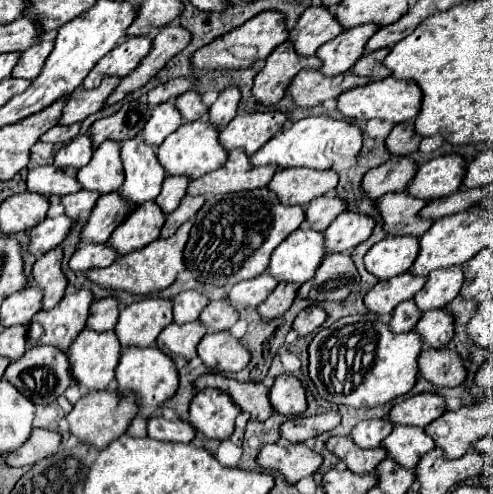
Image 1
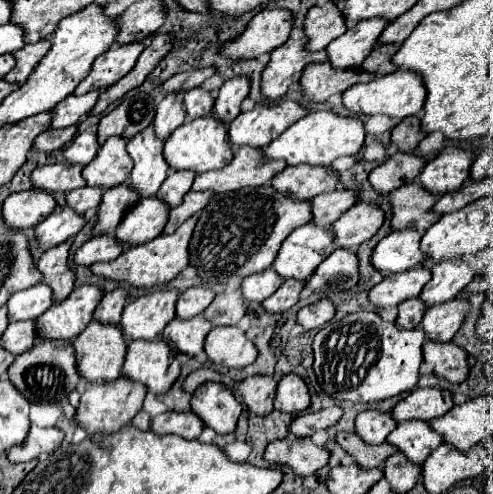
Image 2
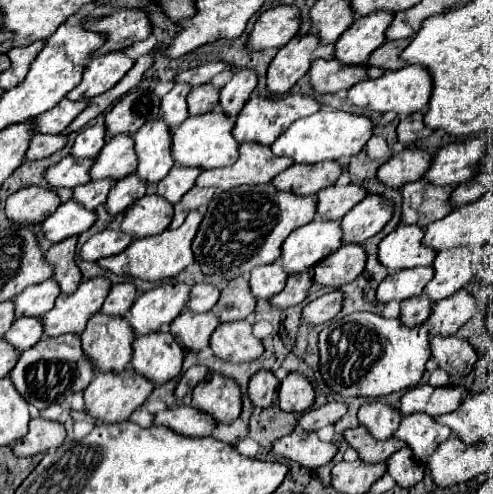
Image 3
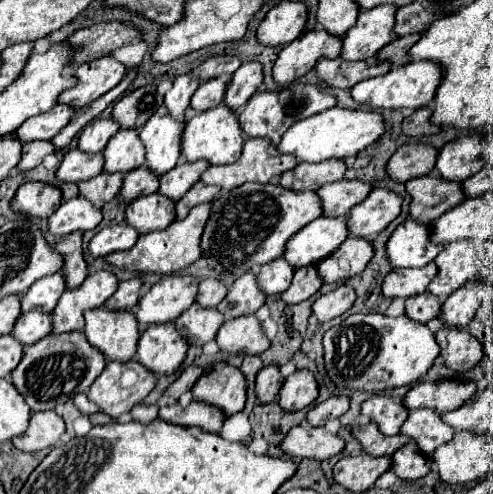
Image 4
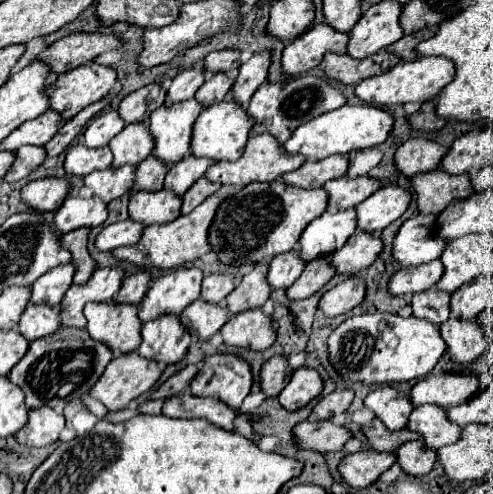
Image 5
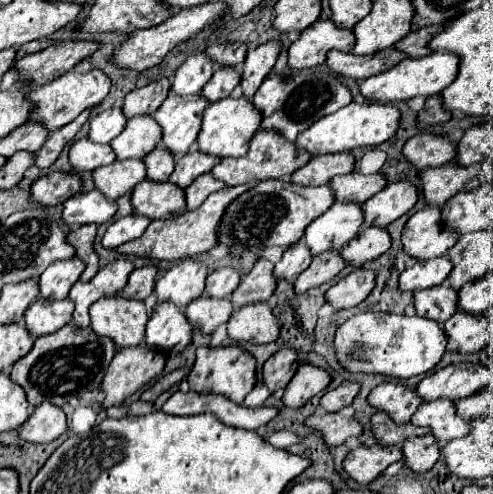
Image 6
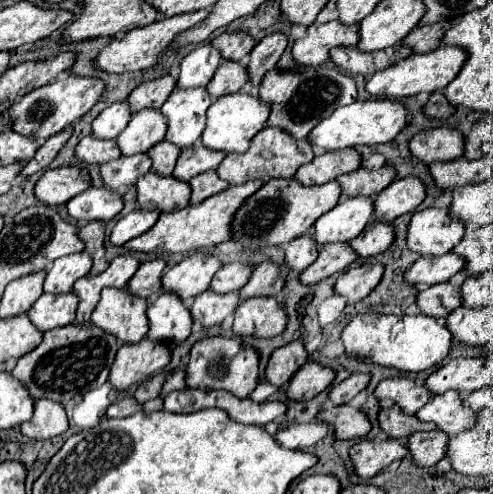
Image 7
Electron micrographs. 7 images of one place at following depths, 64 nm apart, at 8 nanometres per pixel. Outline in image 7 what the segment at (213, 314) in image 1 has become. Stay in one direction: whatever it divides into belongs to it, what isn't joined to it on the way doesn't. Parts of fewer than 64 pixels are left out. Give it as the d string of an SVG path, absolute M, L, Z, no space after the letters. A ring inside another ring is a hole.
M266 260L258 264L252 270L250 280L244 284L244 288L238 290L240 300L258 298L258 296L276 296L284 286L284 280L280 278L280 266Z

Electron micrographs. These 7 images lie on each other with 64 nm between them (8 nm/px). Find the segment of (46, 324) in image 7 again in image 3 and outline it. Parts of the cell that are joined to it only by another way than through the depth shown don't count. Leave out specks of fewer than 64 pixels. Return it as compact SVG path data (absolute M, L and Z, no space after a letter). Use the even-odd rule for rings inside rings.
M18 318L6 332L6 340L16 348L16 350L26 350L34 346L42 338L42 322L40 318Z

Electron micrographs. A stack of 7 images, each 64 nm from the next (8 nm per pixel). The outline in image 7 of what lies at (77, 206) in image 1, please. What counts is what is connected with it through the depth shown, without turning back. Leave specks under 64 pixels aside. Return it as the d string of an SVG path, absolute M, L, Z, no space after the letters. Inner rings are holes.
M148 154L120 156L118 160L112 160L112 162L100 166L100 178L108 190L120 192L122 188L134 186L140 176L148 174L150 166L152 166L152 162L150 162Z

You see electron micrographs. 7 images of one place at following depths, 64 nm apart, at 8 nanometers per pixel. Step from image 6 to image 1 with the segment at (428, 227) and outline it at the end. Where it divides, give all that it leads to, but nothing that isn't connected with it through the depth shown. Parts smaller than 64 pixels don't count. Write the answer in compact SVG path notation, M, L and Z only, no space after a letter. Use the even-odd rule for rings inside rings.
M386 236L374 244L366 256L364 266L378 280L388 280L404 274L418 256L418 240L412 236Z

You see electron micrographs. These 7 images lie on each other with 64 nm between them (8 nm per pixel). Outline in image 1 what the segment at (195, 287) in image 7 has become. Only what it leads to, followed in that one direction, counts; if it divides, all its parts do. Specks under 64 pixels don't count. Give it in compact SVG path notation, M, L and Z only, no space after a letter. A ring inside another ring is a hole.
M144 298L120 312L114 328L122 348L152 346L158 334L172 322L172 302L160 298Z

